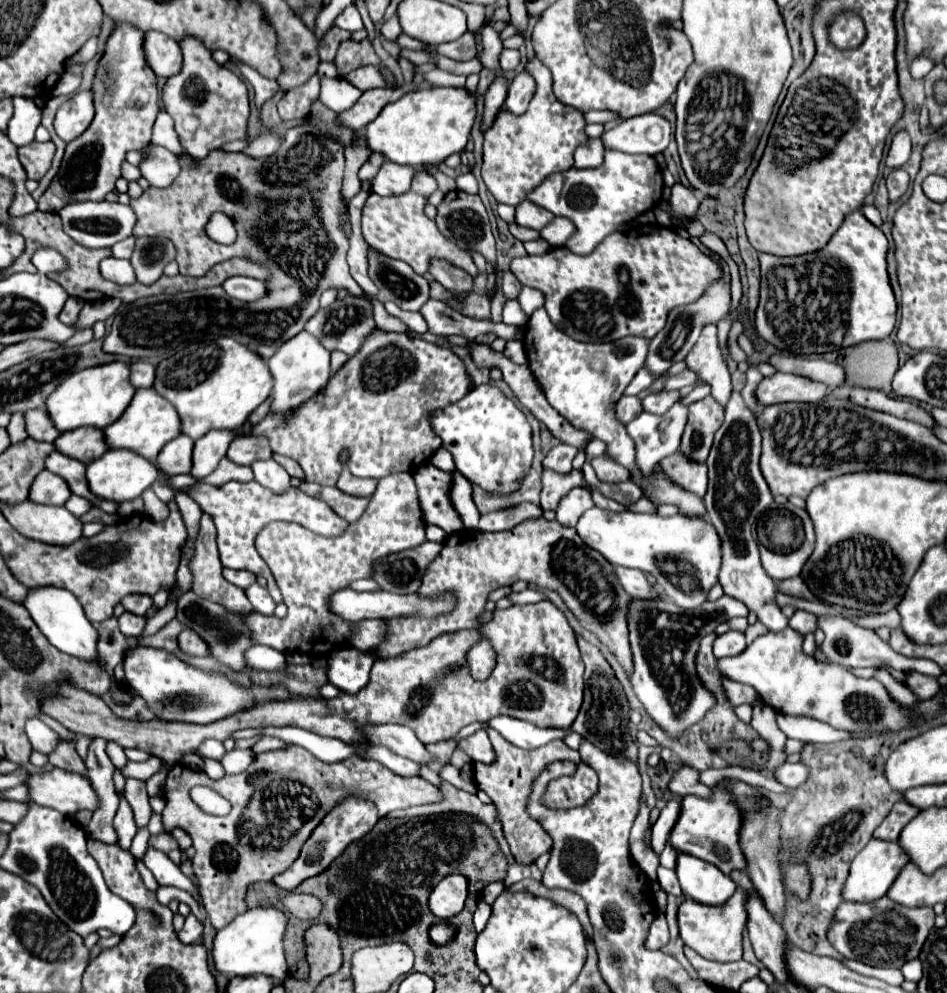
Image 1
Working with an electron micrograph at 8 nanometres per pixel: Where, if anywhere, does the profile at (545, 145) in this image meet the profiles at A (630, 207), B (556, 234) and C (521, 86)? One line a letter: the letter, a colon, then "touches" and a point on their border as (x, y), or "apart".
A: touches (547, 176)
B: apart
C: touches (530, 100)

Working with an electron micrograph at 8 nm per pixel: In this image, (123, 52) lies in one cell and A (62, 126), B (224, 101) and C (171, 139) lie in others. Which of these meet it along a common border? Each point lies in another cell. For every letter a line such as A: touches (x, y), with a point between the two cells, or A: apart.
A: touches (91, 121)
B: touches (159, 102)
C: touches (153, 125)

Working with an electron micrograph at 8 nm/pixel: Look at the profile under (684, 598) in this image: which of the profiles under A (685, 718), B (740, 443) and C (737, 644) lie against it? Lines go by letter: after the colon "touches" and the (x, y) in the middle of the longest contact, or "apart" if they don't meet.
A: touches (683, 607)
B: touches (720, 546)
C: apart

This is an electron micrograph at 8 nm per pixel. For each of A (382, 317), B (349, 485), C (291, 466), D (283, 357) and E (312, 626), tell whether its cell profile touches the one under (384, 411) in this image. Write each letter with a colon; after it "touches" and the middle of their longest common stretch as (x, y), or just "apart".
A: touches (392, 331)
B: touches (362, 476)
C: touches (294, 459)
D: touches (304, 400)
E: touches (395, 472)

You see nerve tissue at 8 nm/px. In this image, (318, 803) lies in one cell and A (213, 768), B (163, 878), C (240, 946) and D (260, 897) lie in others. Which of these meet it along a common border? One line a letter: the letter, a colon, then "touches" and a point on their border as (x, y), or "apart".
A: touches (210, 777)
B: touches (202, 898)
C: touches (233, 919)
D: touches (247, 887)

